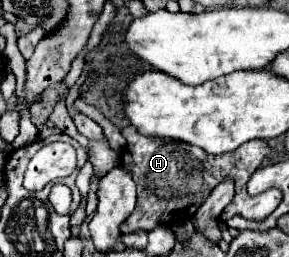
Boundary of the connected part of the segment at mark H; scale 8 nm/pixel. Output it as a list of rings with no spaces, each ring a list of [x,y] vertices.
[[[125,127],[121,133],[127,139],[127,147],[121,155],[121,167],[131,171],[131,177],[137,183],[137,207],[123,223],[123,233],[133,233],[139,229],[151,231],[161,223],[173,225],[177,221],[191,219],[213,187],[227,177],[235,179],[235,195],[237,191],[246,191],[247,181],[271,153],[267,141],[247,141],[247,145],[241,145],[231,153],[209,155],[189,143],[143,137],[133,127]]]

